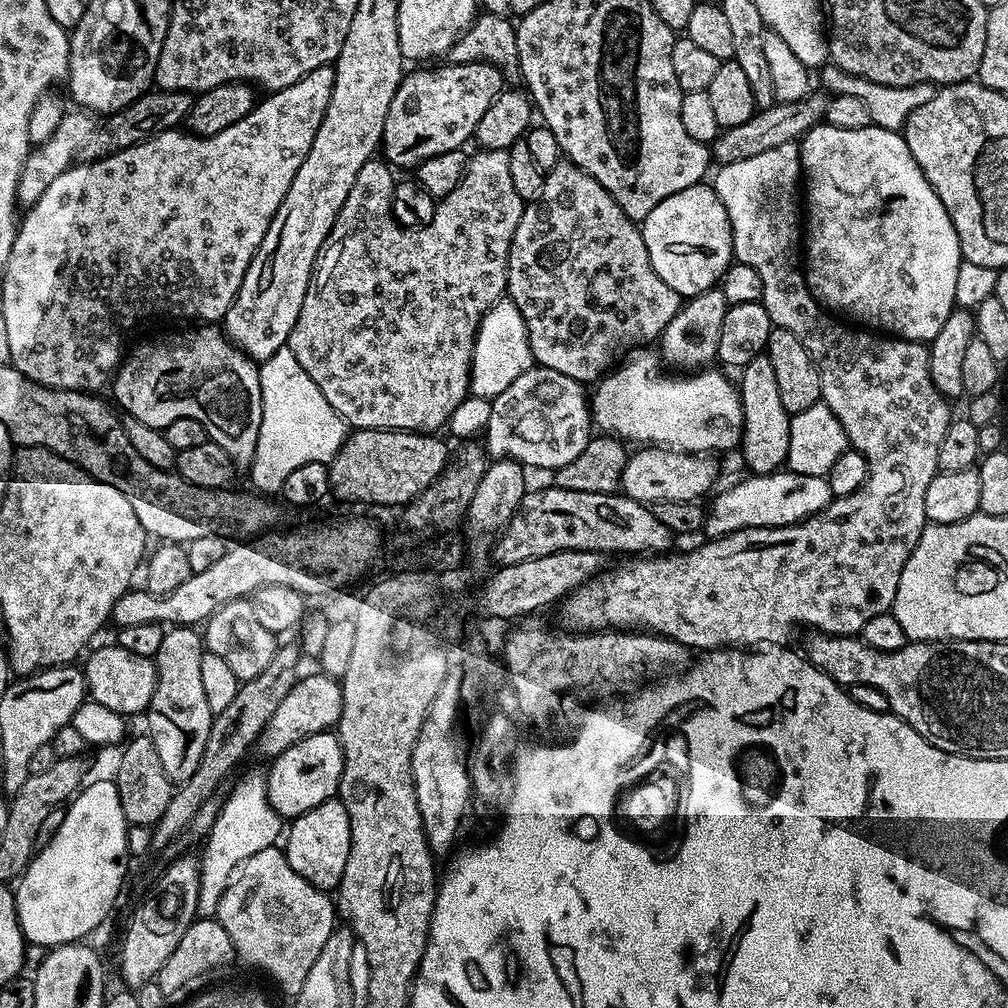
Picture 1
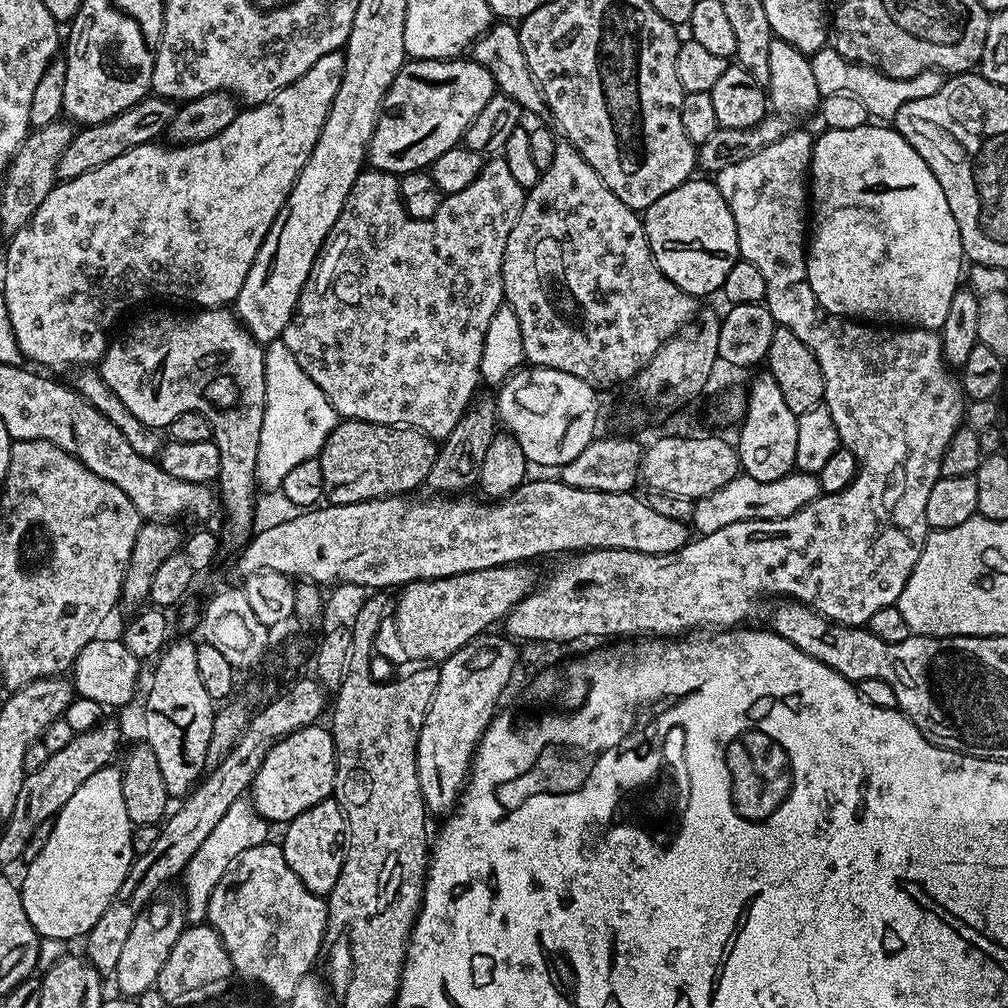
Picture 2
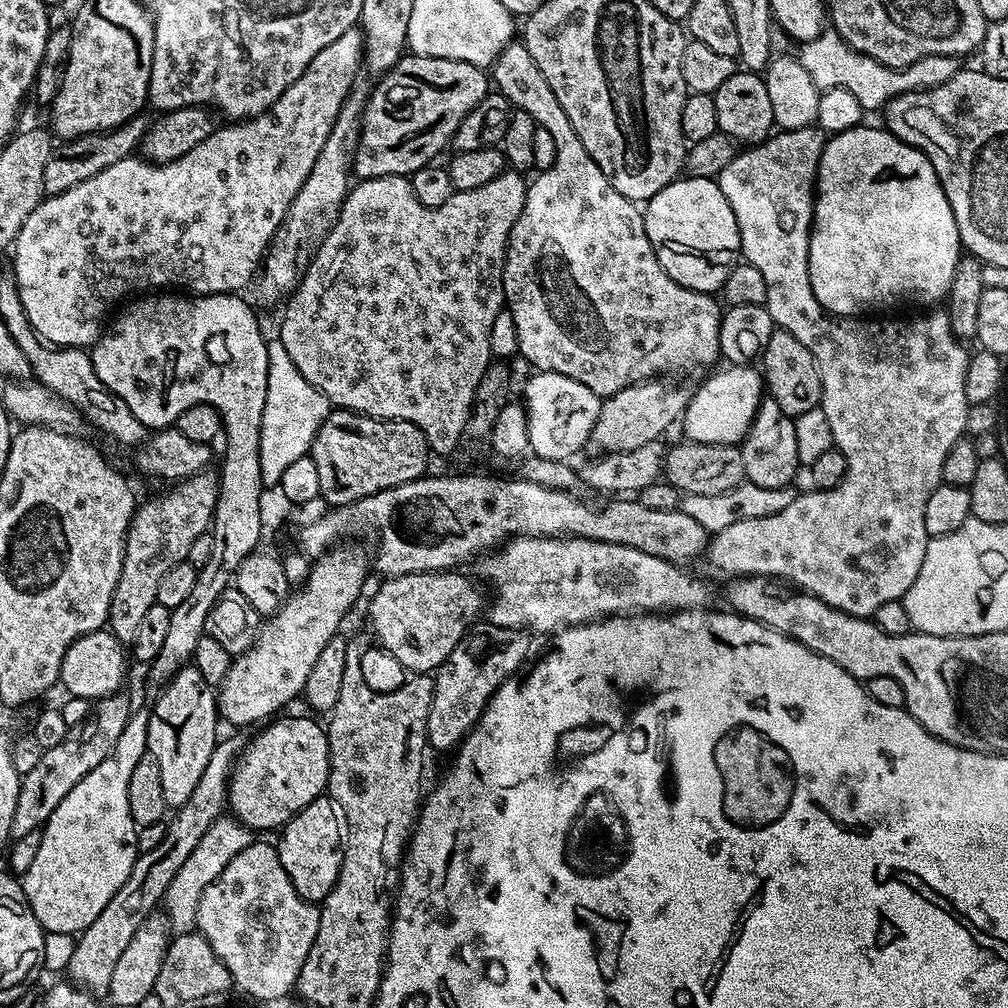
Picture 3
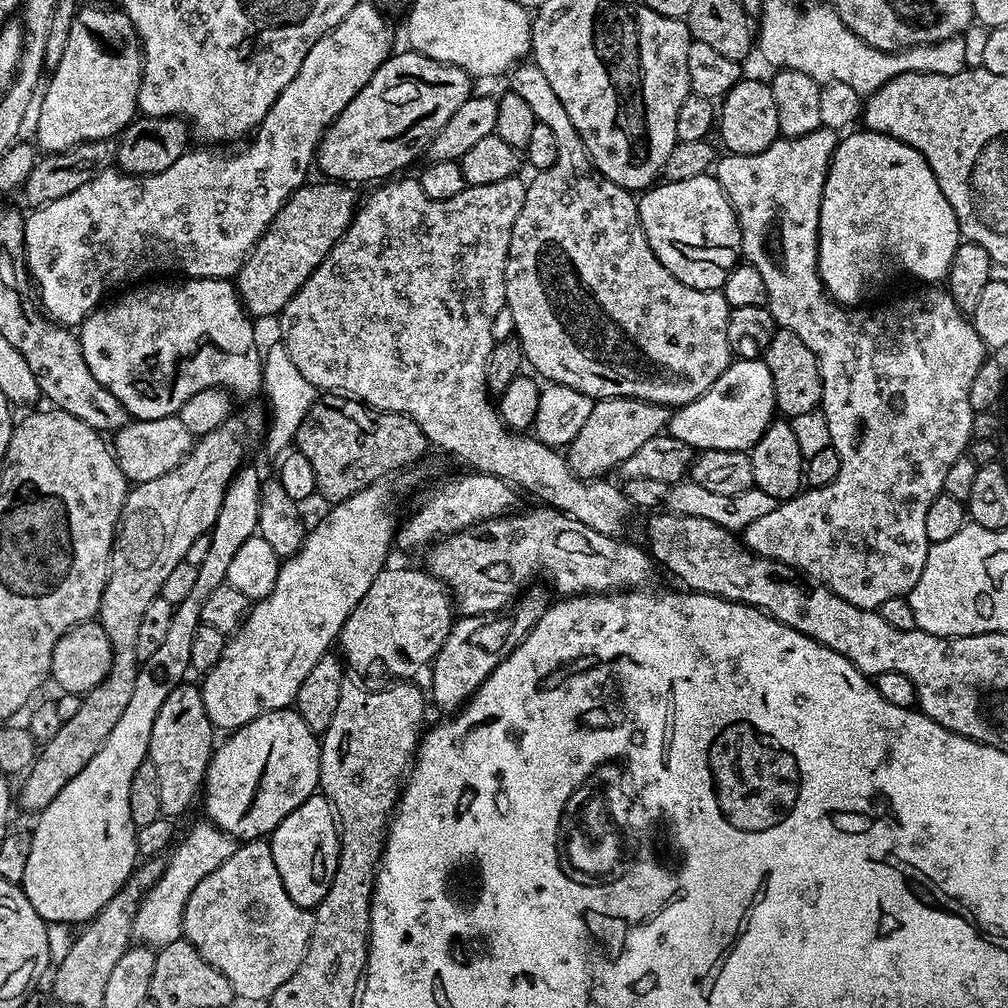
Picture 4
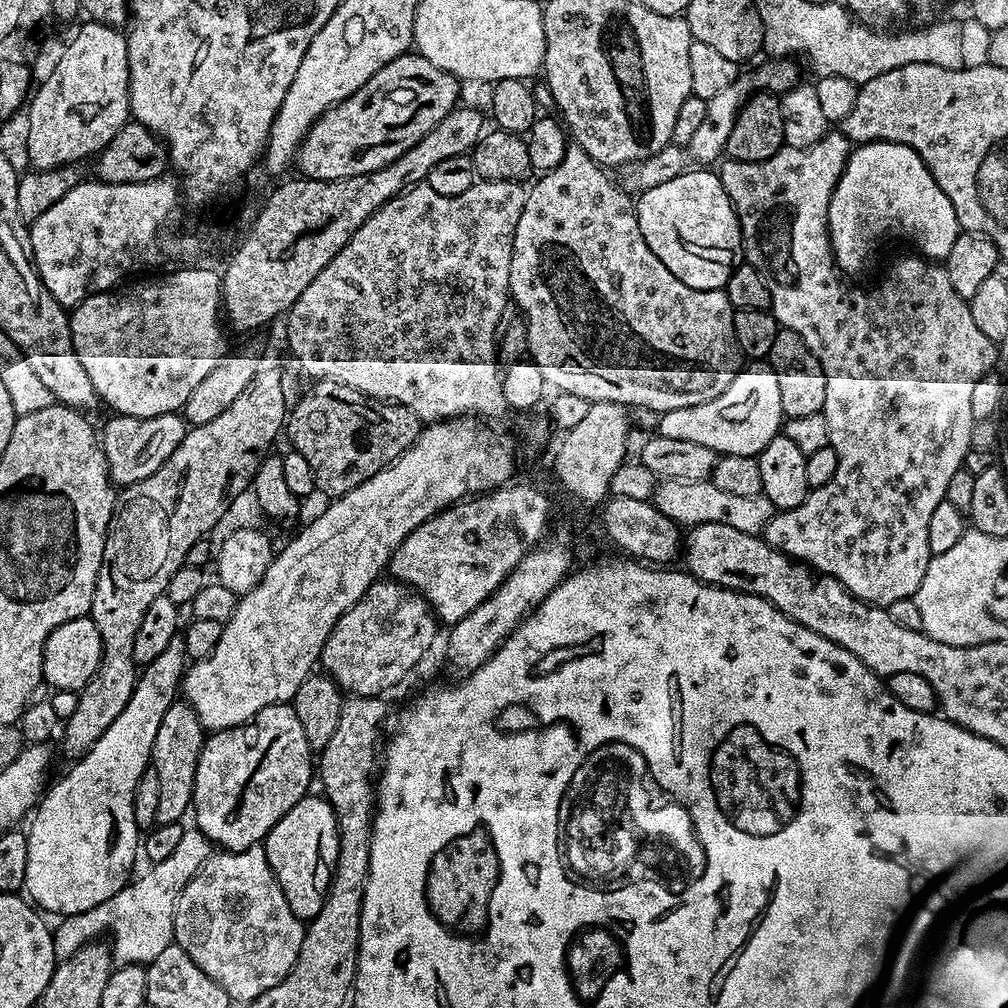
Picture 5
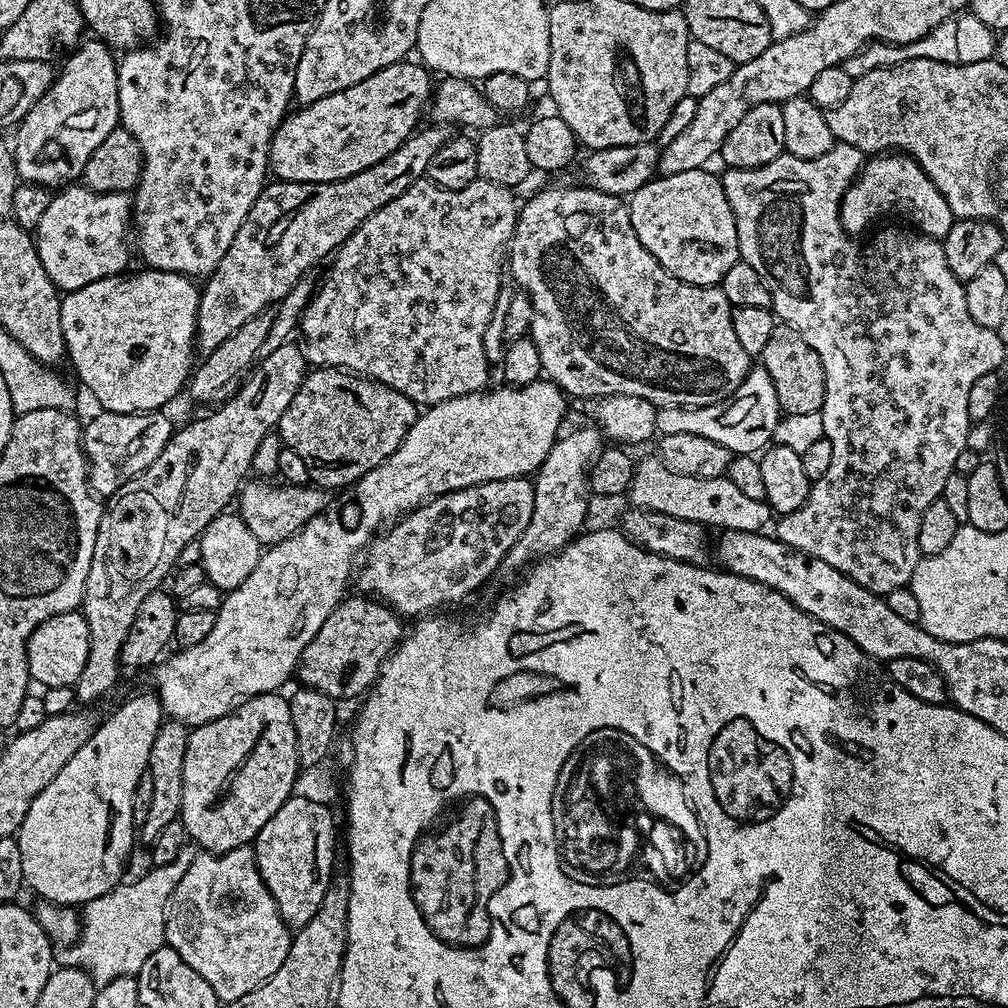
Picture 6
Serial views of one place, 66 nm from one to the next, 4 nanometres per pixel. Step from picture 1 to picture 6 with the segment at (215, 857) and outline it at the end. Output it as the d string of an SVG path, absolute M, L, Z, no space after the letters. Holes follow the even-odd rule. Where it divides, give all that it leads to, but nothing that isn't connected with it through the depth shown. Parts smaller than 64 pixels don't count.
M186 846L178 858L174 858L174 862L149 867L149 872L141 880L116 884L106 894L83 905L80 934L75 940L55 949L55 967L80 968L90 974L97 986L114 982L116 978L135 976L154 950L165 947L164 927L168 904L178 882L182 882L182 874L190 870L190 862L194 862L197 855L195 847Z

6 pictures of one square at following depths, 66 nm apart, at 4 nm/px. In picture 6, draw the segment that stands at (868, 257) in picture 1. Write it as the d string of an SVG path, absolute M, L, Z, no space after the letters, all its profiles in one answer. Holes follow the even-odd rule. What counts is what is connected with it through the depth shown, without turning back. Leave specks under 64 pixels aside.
M880 154L865 163L864 167L860 169L860 175L857 176L856 181L846 190L840 203L840 221L845 232L857 234L856 232L866 231L879 216L888 216L891 212L896 216L905 216L906 219L913 220L913 222L908 222L918 226L919 231L923 232L925 236L937 238L943 238L948 233L954 219L950 206L946 206L946 198L942 198L942 194L938 194L938 186L934 186L934 182L930 182L930 178L916 165L916 161L911 156Z

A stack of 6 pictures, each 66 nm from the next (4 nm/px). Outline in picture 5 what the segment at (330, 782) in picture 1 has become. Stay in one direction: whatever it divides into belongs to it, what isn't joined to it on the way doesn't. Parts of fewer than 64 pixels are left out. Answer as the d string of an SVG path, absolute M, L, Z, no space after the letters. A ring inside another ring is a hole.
M291 703L266 706L245 724L213 732L205 739L194 770L191 811L194 816L196 812L195 827L213 845L230 852L241 852L261 843L278 818L303 796L309 795L311 784L314 784L314 753L306 742L298 714L294 714Z

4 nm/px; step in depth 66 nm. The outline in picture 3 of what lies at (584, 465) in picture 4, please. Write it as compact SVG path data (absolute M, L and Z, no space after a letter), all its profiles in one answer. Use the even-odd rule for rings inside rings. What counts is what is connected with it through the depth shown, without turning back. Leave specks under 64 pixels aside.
M660 378L643 380L641 384L631 384L626 390L618 390L618 394L607 397L588 438L593 453L634 450L638 446L646 446L646 442L660 440L663 432L683 417L693 394L693 389L684 384L664 382Z

